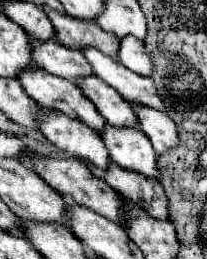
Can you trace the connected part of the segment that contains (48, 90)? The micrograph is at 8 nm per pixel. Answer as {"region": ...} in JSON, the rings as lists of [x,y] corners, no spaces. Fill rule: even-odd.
{"region":[[[26,69],[18,75],[18,81],[36,103],[76,117],[94,131],[100,131],[106,125],[102,115],[98,115],[94,105],[76,91],[78,87],[72,81],[56,77],[44,69]]]}

